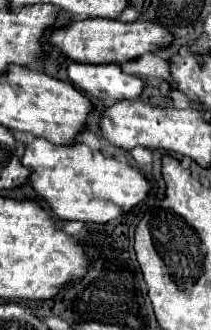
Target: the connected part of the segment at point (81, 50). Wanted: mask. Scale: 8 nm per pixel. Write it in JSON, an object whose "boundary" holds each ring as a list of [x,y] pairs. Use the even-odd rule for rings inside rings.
{"boundary":[[[86,18],[72,20],[70,24],[52,30],[50,46],[58,48],[70,60],[88,64],[120,64],[134,60],[146,52],[154,52],[170,44],[172,36],[158,24],[152,22],[120,22],[112,18]]]}

